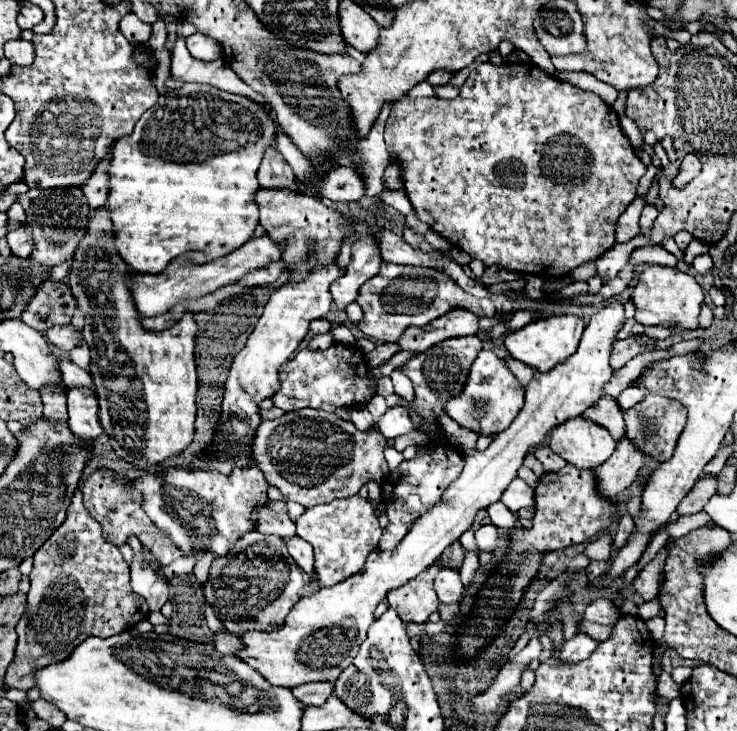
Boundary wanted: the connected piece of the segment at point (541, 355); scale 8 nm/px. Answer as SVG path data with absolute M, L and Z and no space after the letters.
M552 315L552 317L544 317L544 319L536 319L532 323L528 323L526 327L514 331L512 335L506 335L504 345L510 351L510 355L538 371L550 371L554 365L566 361L566 357L570 357L582 337L584 331L584 321L576 315Z

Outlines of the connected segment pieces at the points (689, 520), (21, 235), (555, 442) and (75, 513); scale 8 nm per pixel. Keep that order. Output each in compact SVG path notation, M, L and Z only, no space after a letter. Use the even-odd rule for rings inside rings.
M700 511L700 513L696 513L696 515L680 517L680 519L674 521L674 523L666 523L666 525L660 527L660 529L668 531L668 535L670 535L672 539L678 539L678 537L684 537L686 533L690 533L690 531L694 531L694 529L706 525L706 523L712 523L712 519L710 519L704 511Z
M18 223L16 229L8 231L8 245L12 249L14 255L18 257L28 257L34 249L34 241L32 241L32 233L28 231L28 227L24 223Z
M574 417L562 423L562 427L554 427L548 445L578 469L592 469L612 455L616 441L604 427L590 423L590 419Z
M76 489L72 495L72 501L66 511L66 519L62 523L62 527L58 527L54 531L54 535L36 551L34 569L30 573L30 583L32 583L32 587L28 591L26 611L16 625L16 633L18 633L16 655L4 675L6 689L20 689L20 691L32 689L34 687L34 679L32 679L34 669L66 659L72 653L72 649L90 635L110 637L110 635L130 629L134 623L148 617L146 601L142 601L142 597L136 595L130 587L130 569L128 569L126 561L122 559L120 549L114 547L112 543L106 543L106 539L102 539L102 527L86 511L86 507L82 503L80 489ZM66 543L72 543L72 551L66 549Z

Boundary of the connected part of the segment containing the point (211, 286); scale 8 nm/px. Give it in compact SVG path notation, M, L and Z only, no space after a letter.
M264 233L262 237L252 237L242 247L224 255L222 259L214 259L214 261L198 265L198 263L192 263L190 255L180 255L178 259L172 259L162 273L156 273L156 275L136 273L134 281L130 285L136 309L142 313L142 317L156 317L160 313L170 311L174 305L178 305L182 301L200 299L208 293L214 293L220 287L236 283L238 279L242 279L242 275L246 275L250 271L258 271L258 269L262 269L274 261L280 261L284 247L286 247L286 243L274 243Z

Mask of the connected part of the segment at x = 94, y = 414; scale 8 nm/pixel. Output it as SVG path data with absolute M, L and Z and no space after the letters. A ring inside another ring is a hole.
M74 387L68 389L66 395L68 395L68 413L70 413L68 427L78 439L94 441L104 431L100 427L98 401L94 397L94 391L84 387Z

